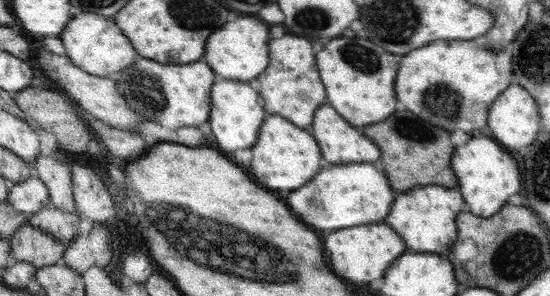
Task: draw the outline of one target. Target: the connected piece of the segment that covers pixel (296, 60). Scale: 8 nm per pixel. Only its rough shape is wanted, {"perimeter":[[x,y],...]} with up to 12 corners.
{"perimeter":[[283,34],[258,76],[264,110],[310,128],[327,102],[312,42]]}

